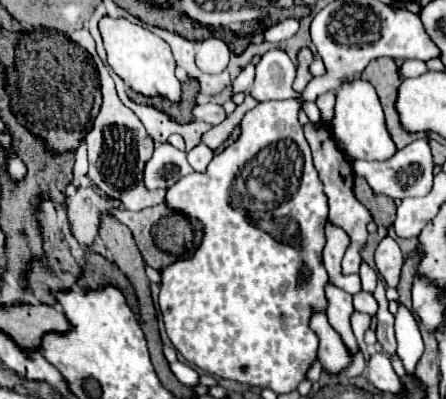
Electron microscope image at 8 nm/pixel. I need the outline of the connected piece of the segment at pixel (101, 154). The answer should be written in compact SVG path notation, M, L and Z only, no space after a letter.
M78 29L72 33L72 41L80 43L94 59L94 63L98 65L98 79L100 79L100 89L102 89L102 107L96 115L96 119L92 121L92 127L86 135L88 141L88 163L90 163L90 179L92 183L102 189L104 193L108 193L110 197L118 197L124 207L128 211L140 211L146 207L154 207L158 203L164 201L164 189L156 189L156 191L148 191L144 189L142 181L140 181L140 173L144 169L144 161L148 161L148 153L152 153L152 139L148 137L142 121L132 113L132 109L128 109L116 89L114 89L114 81L108 73L108 69L104 67L104 63L100 61L96 47L94 47L94 39L88 33L88 29Z

